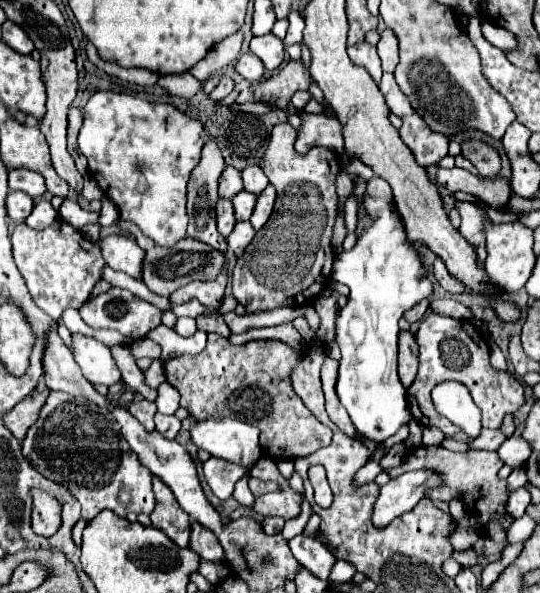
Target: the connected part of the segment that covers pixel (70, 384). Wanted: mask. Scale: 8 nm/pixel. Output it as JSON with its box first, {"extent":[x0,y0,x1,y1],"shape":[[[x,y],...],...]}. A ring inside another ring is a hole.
{"extent":[43,332,109,408],"shape":[[[51,332],[49,344],[47,344],[47,354],[45,354],[43,362],[45,362],[45,370],[47,370],[43,380],[49,390],[61,390],[61,392],[67,392],[73,396],[85,396],[85,398],[93,400],[95,404],[109,408],[107,396],[97,394],[97,390],[83,376],[77,362],[73,360],[71,350],[63,344],[63,340],[59,338],[57,332]]]}

